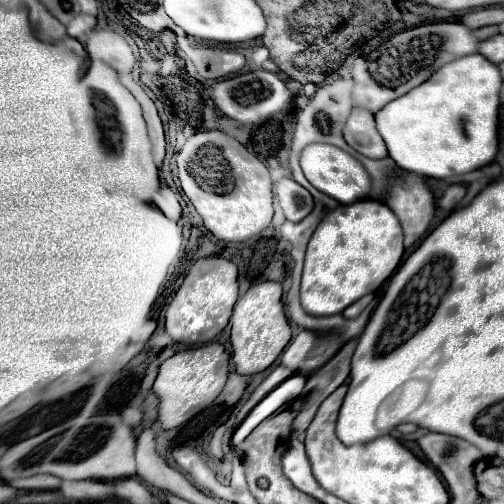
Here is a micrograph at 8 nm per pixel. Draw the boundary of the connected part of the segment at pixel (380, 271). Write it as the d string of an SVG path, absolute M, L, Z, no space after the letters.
M364 199L326 213L316 227L304 261L300 301L310 315L336 315L378 287L396 271L404 253L402 227L380 201Z

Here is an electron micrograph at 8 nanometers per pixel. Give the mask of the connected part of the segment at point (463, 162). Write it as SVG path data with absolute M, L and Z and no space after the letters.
M480 53L440 67L424 85L390 101L374 115L388 155L400 169L436 179L490 165L498 153L500 87L498 65Z

